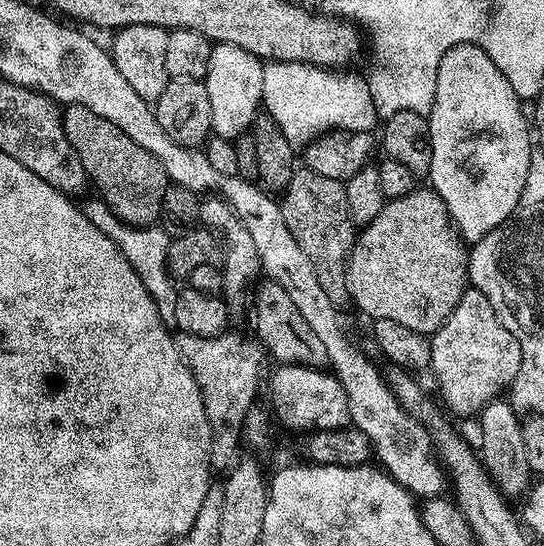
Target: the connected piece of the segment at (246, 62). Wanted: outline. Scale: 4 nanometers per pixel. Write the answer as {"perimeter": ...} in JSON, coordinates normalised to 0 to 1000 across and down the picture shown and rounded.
{"perimeter":[[[395,79],[388,84],[375,150],[382,163],[382,187],[390,190],[386,236],[399,253],[428,258],[465,234],[482,192],[483,121],[483,110],[456,97],[456,90],[441,90],[441,82]]]}

